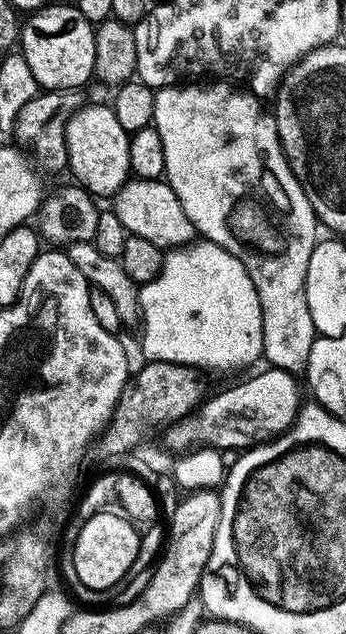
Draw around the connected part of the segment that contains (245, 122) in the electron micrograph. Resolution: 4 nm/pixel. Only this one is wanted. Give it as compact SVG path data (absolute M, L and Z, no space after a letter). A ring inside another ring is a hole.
M178 84L160 87L155 93L153 125L163 140L164 181L179 196L183 212L193 221L194 231L206 243L222 246L247 268L257 289L263 316L264 361L270 367L294 376L306 369L315 337L311 308L307 308L305 277L311 252L319 241L319 219L311 208L299 180L289 167L281 147L277 121L263 107L262 99L252 92L233 94L229 84Z

